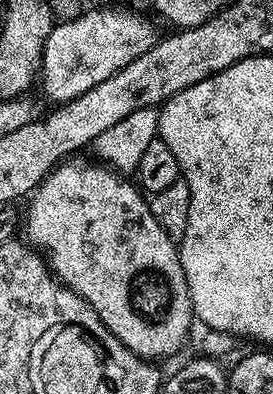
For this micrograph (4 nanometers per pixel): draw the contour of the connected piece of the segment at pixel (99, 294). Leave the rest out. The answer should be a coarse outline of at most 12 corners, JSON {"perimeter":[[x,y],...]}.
{"perimeter":[[74,155],[25,240],[137,357],[196,320],[179,246],[129,176]]}

